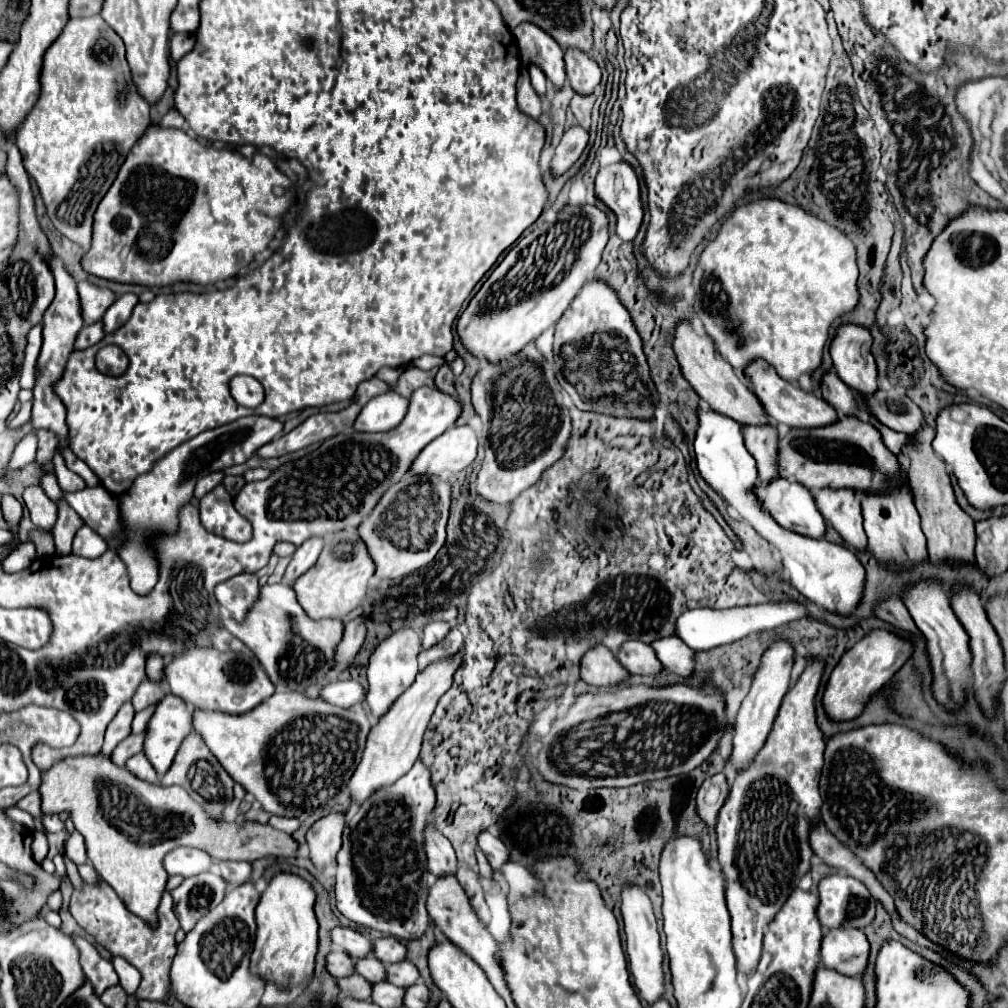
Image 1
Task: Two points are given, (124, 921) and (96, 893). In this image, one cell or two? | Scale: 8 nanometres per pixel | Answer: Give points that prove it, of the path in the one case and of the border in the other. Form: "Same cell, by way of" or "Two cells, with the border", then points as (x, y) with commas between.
Same cell, by way of (104, 908)

